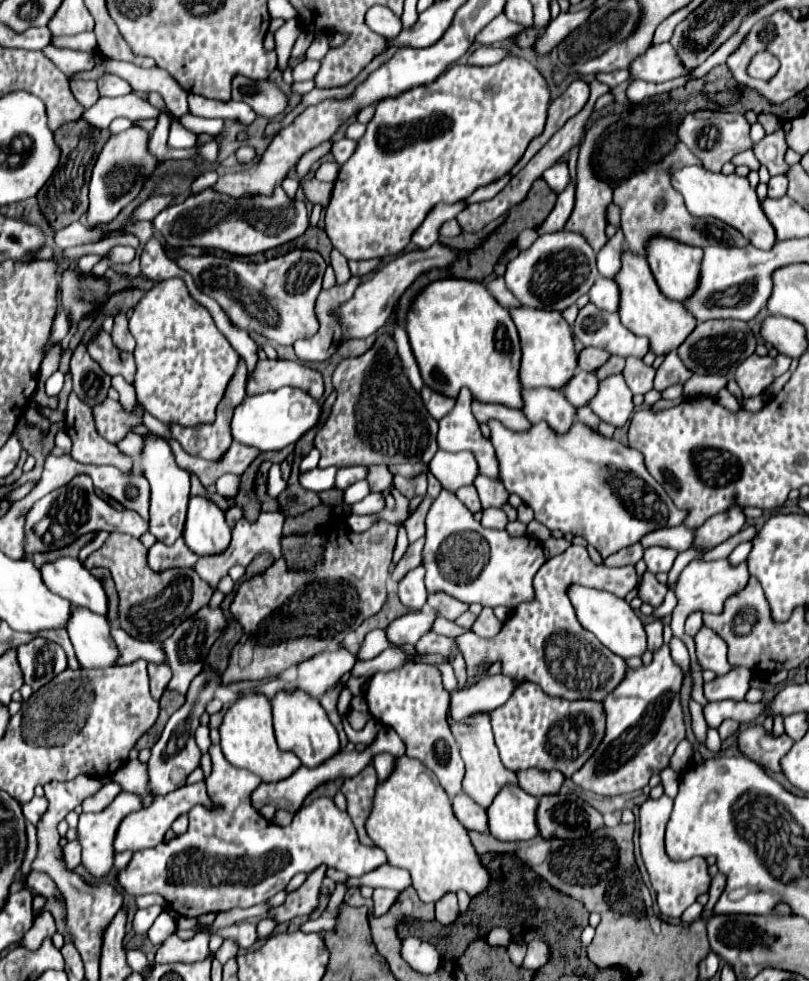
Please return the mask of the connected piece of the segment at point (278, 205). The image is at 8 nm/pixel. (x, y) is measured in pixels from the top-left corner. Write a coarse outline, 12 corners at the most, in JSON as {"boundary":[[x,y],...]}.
{"boundary":[[205,189],[153,225],[171,247],[253,255],[301,237],[303,201]]}

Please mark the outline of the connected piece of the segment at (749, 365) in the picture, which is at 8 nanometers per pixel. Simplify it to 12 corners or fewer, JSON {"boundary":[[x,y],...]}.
{"boundary":[[751,355],[735,371],[743,397],[757,397],[791,365],[787,355]]}

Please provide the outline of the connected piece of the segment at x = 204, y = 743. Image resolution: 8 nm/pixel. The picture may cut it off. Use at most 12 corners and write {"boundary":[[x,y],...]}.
{"boundary":[[197,727],[195,741],[201,753],[207,753],[209,727]]}

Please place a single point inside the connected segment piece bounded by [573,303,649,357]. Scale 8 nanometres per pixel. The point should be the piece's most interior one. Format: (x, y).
(595, 328)

